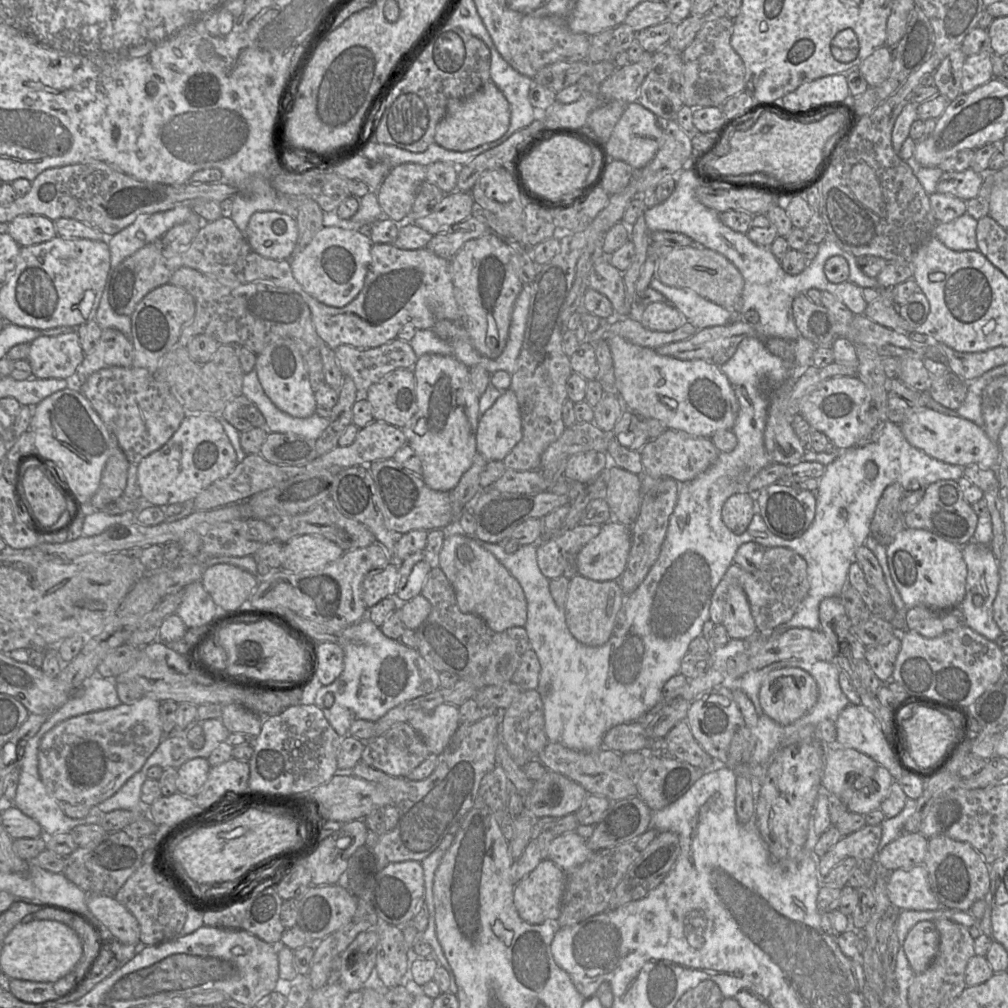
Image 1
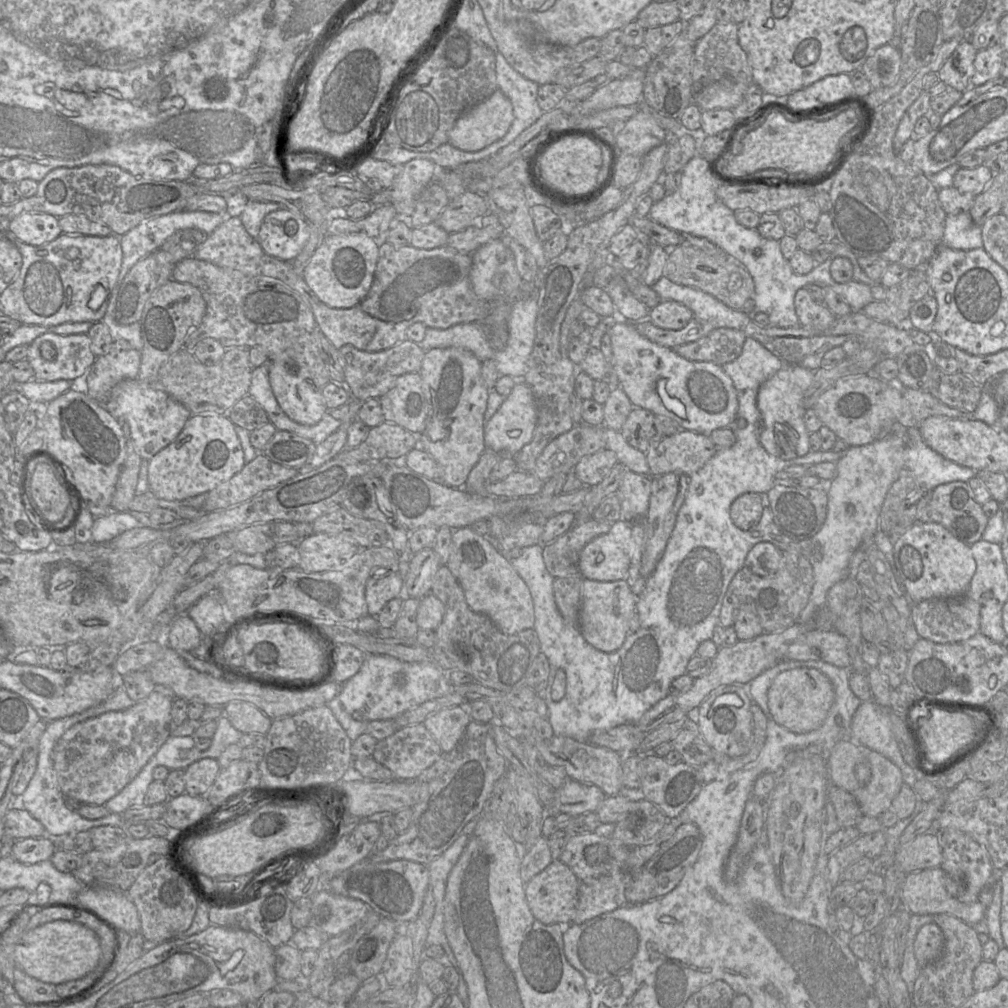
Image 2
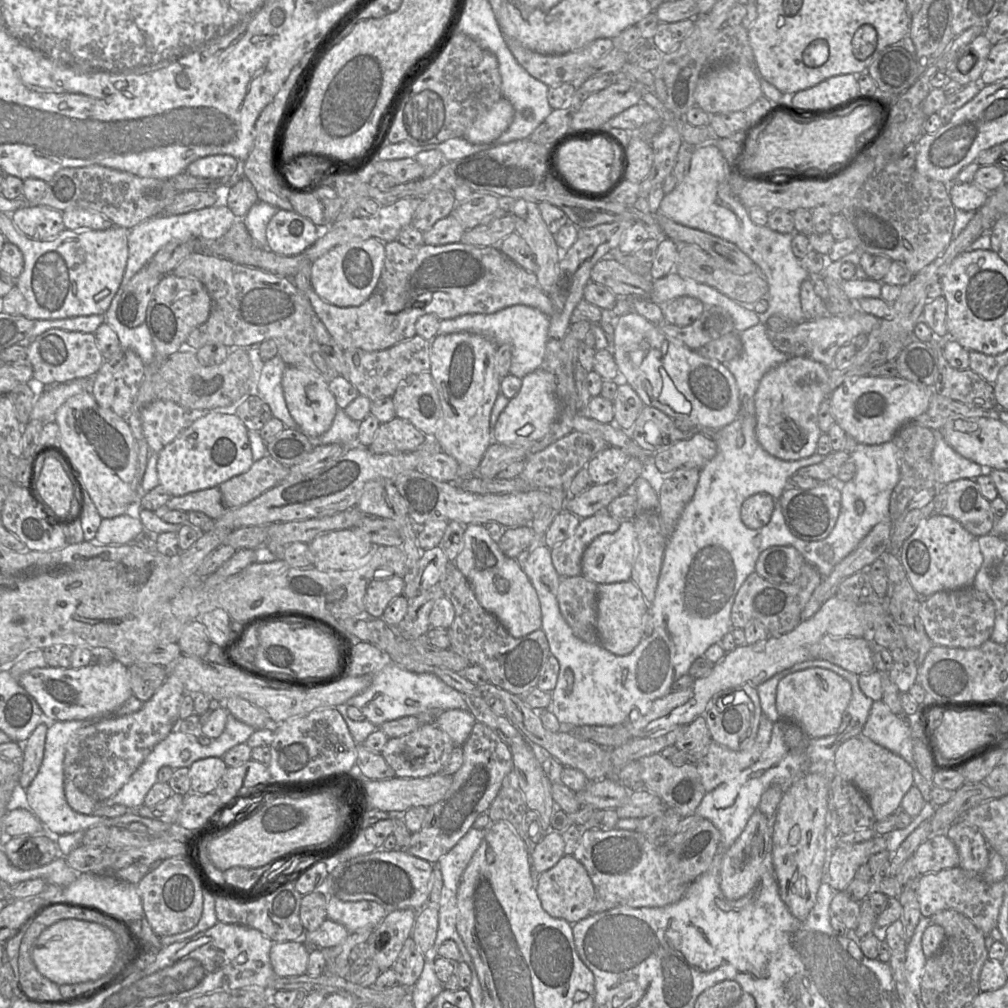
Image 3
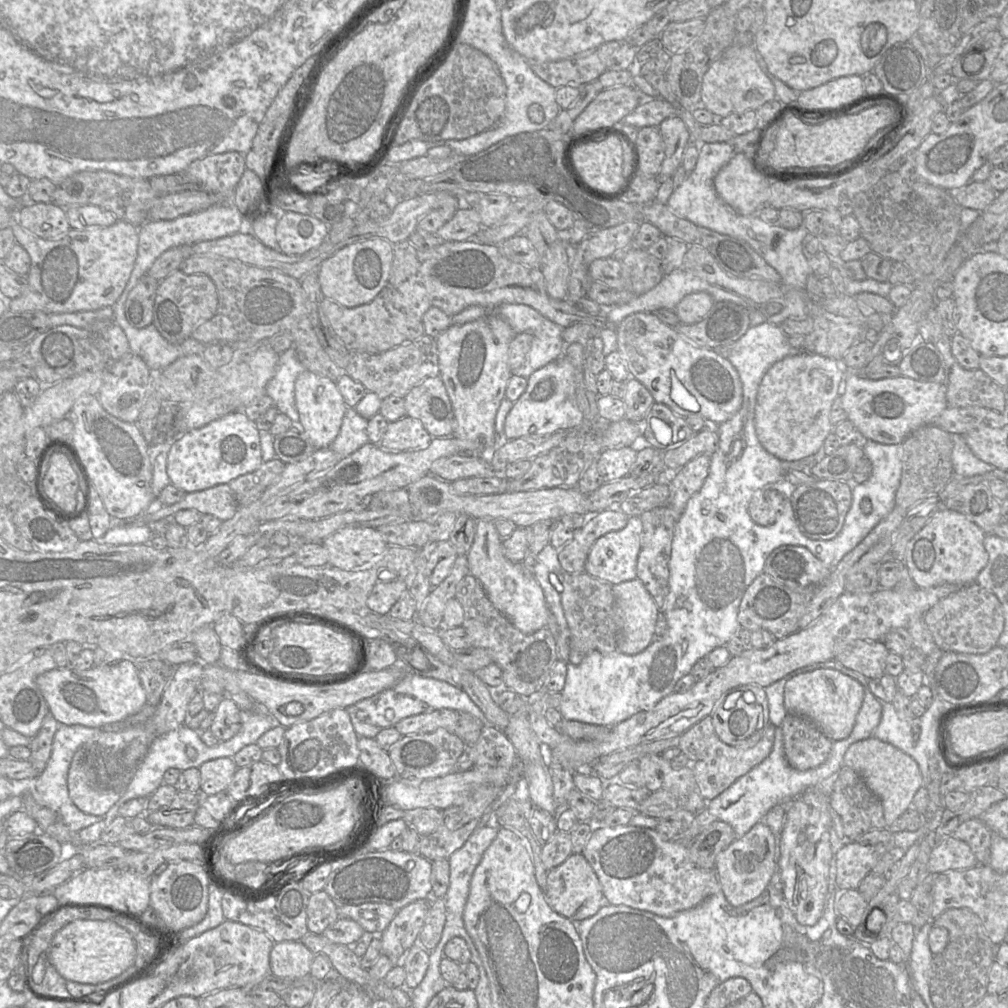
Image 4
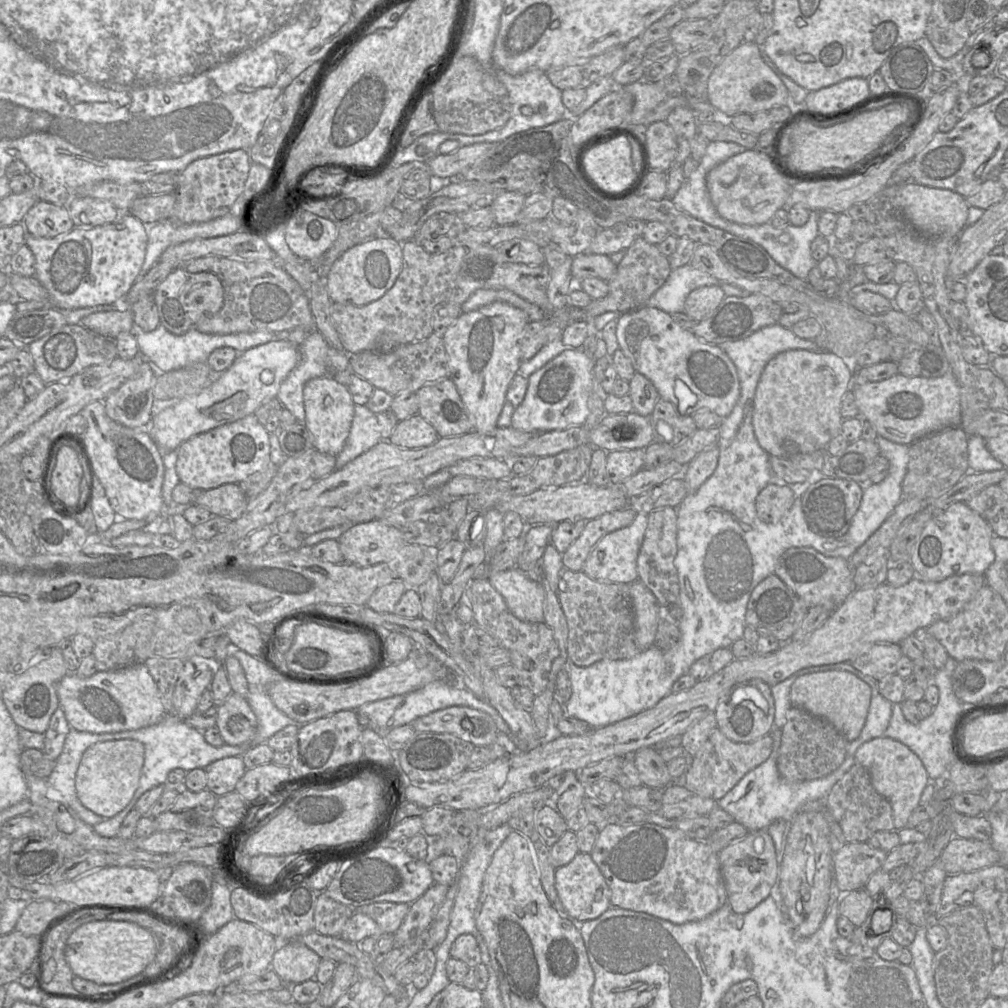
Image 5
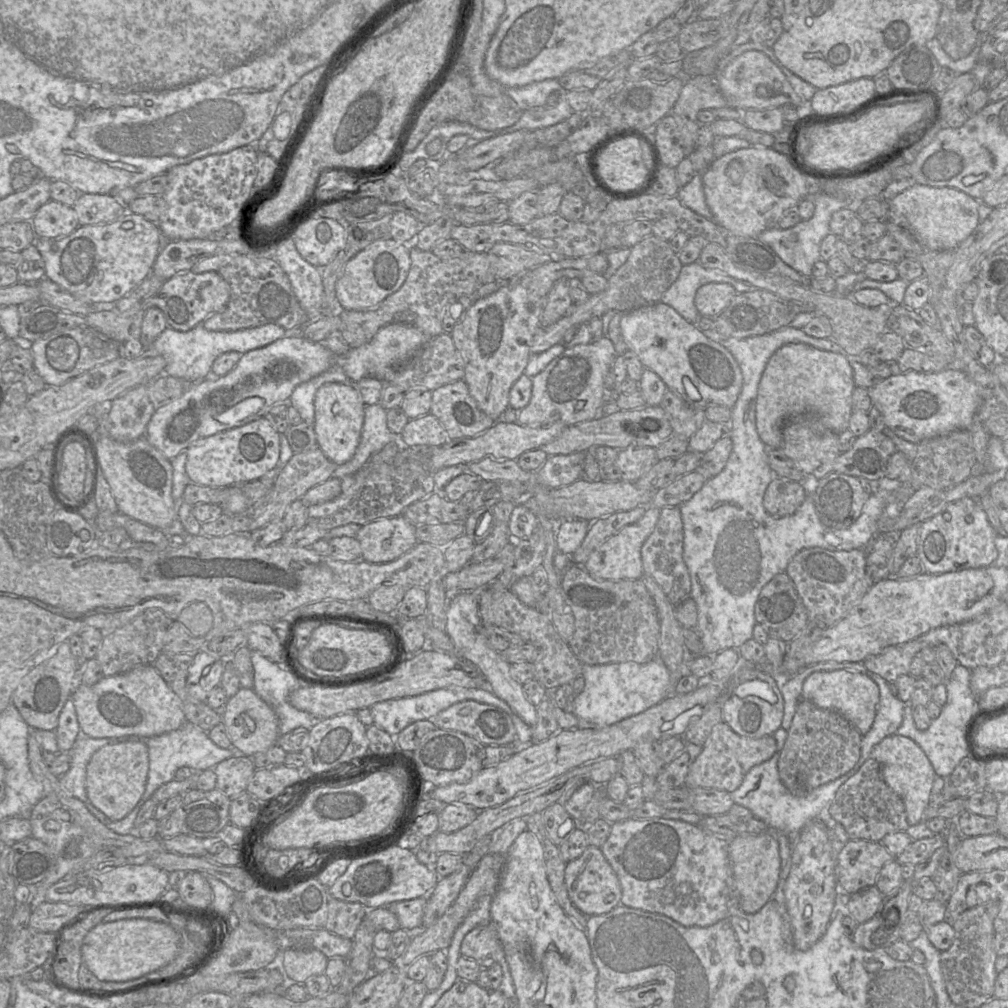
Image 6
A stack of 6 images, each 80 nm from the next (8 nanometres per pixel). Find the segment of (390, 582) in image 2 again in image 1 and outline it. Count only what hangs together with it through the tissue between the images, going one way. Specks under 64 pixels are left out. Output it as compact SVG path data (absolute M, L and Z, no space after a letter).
M389 563L378 571L371 571L362 583L362 597L369 609L385 598L395 595L399 582L399 569Z

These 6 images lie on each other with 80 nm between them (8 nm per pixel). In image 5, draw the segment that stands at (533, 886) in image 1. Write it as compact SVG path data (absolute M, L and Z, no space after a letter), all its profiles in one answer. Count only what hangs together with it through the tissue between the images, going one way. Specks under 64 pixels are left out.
M579 852L571 862L556 868L555 887L564 909L577 921L596 919L611 907L611 890L590 853Z

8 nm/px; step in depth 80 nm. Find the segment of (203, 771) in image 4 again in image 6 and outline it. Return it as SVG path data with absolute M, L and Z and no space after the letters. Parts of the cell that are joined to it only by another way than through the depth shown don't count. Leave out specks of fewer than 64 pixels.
M230 757L218 763L213 771L217 778L216 789L231 798L246 792L256 768L249 757Z

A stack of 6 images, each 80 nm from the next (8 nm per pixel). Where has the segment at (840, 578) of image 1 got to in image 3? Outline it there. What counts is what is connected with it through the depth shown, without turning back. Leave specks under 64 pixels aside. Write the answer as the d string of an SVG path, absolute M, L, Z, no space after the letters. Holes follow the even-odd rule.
M939 434L932 453L932 460L935 479L939 486L960 479L975 480L989 470L958 454ZM894 438L878 445L859 444L850 455L851 461L855 464L856 472L850 481L841 486L840 514L831 533L822 540L832 547L834 557L831 561L834 561L836 565L860 544L875 525L889 519L890 497L899 481L898 448L897 441Z

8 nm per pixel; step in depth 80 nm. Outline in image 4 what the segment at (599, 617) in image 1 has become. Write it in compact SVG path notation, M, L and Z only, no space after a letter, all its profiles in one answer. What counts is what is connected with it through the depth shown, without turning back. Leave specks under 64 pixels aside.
M637 578L613 585L612 591L615 599L616 624L619 631L617 651L626 655L636 655L645 650L653 641L660 609Z

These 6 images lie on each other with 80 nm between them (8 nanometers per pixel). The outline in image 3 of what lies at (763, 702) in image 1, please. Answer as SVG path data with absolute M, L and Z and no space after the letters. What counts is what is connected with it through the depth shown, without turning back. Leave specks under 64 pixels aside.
M808 668L780 680L776 709L781 720L797 724L808 737L827 737L837 733L851 696L850 683L840 675L823 668Z

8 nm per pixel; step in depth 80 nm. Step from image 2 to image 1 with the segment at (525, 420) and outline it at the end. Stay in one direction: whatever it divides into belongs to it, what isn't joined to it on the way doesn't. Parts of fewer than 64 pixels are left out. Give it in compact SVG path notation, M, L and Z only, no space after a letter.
M508 389L479 417L477 452L488 462L503 460L521 438L520 407L515 393Z

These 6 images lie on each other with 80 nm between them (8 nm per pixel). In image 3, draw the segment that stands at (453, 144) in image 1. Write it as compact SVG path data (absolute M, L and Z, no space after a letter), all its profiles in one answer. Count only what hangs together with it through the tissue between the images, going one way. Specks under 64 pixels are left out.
M502 97L469 127L462 138L472 144L492 143L509 128L513 117L512 104Z

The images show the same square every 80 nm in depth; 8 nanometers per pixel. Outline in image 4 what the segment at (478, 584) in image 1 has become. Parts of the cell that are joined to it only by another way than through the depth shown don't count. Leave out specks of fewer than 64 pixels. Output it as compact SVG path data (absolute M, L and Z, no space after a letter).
M477 520L473 544L466 554L470 574L480 582L493 606L519 631L532 634L548 628L550 612L542 588L521 563L513 563L504 556L501 542L493 520Z

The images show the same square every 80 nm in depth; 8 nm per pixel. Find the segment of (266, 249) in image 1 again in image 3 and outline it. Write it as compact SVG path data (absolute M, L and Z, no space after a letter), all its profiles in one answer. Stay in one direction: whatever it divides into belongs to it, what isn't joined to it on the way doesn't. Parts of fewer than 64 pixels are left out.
M278 210L266 227L267 249L281 256L296 256L318 239L316 225L293 211Z

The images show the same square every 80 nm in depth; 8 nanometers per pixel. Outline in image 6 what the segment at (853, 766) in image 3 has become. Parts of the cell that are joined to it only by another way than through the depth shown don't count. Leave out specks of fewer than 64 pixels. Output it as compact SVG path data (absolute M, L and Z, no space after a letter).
M893 734L873 747L871 758L879 763L885 783L902 798L909 825L922 822L922 814L929 805L931 789L937 777L924 751L912 739Z

